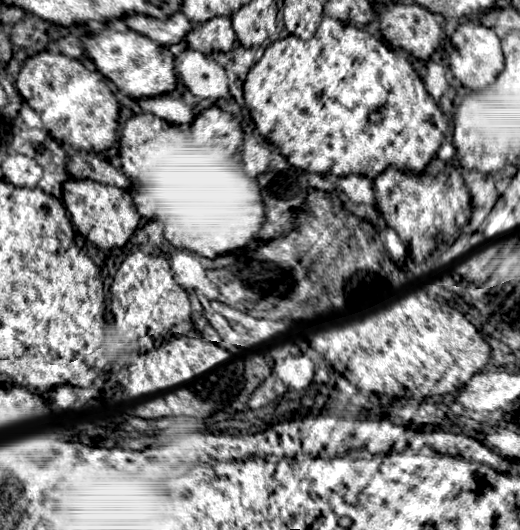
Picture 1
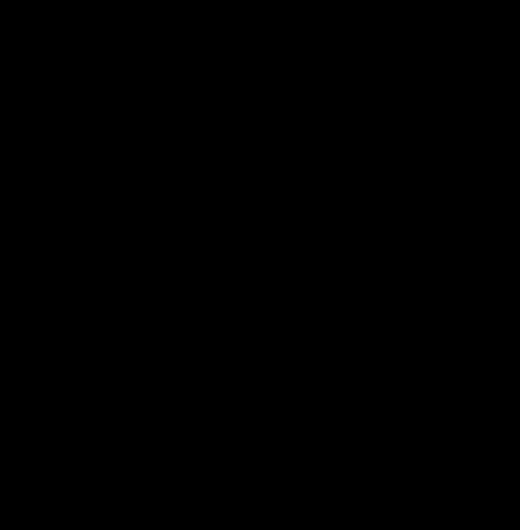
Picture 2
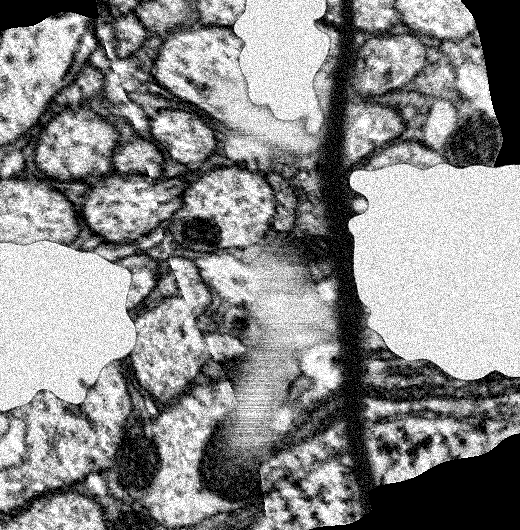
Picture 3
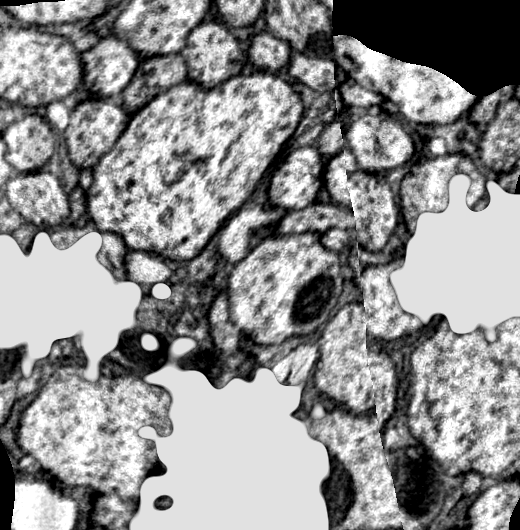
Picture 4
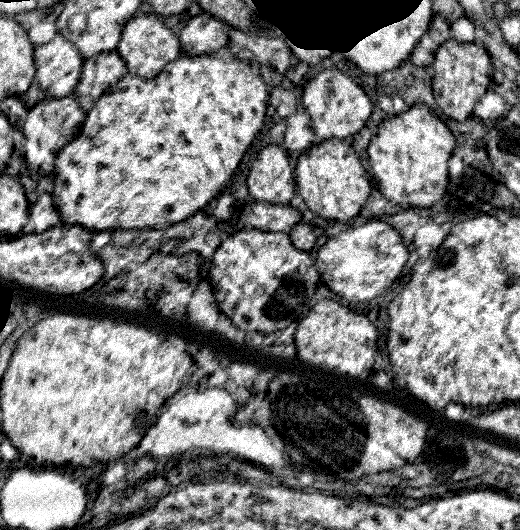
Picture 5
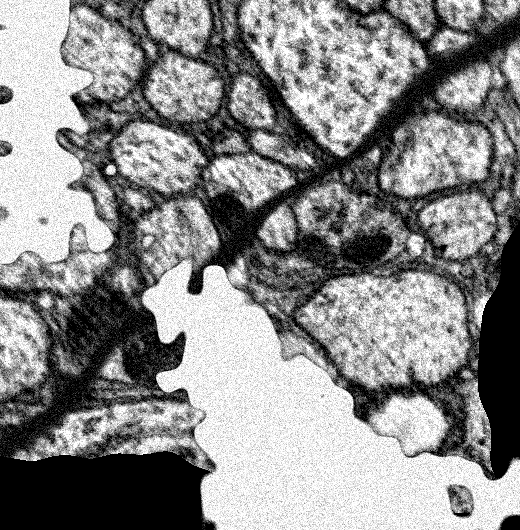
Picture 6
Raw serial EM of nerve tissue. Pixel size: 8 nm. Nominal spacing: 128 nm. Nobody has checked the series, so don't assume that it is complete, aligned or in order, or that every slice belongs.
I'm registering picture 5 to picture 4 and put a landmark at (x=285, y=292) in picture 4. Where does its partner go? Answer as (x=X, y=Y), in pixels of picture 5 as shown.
(x=266, y=277)

